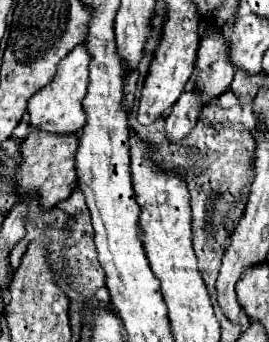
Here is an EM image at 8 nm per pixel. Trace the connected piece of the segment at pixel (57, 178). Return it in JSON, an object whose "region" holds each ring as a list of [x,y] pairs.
{"region":[[[32,128],[20,150],[24,160],[16,172],[18,186],[22,192],[38,190],[44,210],[56,206],[60,200],[68,198],[74,192],[74,188],[78,186],[78,172],[74,162],[74,154],[78,150],[78,134],[52,134]]]}

